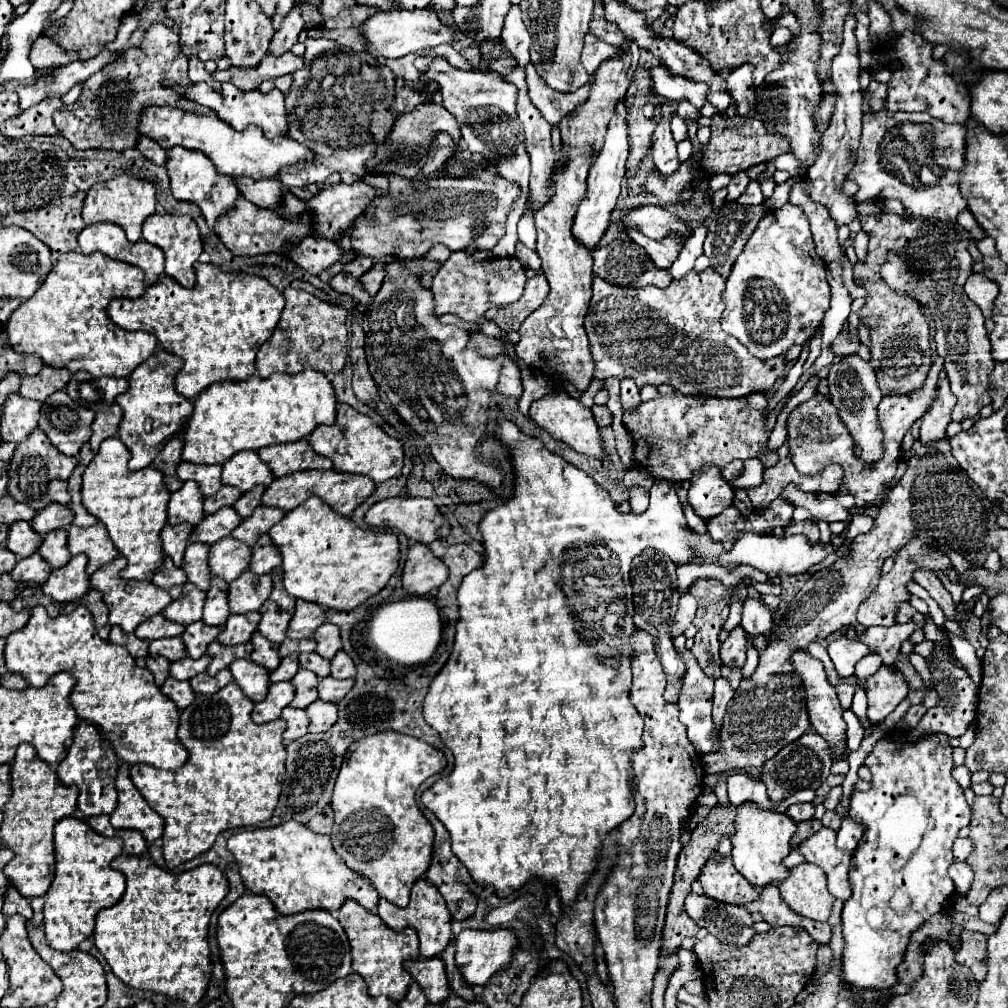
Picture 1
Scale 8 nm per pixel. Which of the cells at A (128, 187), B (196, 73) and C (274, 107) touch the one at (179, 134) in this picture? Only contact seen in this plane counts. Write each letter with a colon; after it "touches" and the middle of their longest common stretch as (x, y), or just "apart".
A: apart
B: apart
C: touches (246, 127)

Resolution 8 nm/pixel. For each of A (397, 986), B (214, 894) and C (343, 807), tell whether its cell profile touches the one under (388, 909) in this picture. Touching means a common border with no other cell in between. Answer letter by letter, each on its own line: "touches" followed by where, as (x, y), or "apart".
A: touches (400, 929)
B: apart
C: touches (409, 896)

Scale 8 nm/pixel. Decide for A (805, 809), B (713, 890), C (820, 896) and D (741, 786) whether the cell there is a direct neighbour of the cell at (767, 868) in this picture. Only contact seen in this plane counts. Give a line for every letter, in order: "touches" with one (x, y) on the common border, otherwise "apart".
A: touches (790, 818)
B: touches (742, 875)
C: touches (785, 878)
D: touches (757, 805)

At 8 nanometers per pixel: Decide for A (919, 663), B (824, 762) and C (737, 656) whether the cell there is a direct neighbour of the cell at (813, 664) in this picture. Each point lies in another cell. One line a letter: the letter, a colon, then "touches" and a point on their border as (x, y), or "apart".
A: apart
B: touches (824, 740)
C: apart

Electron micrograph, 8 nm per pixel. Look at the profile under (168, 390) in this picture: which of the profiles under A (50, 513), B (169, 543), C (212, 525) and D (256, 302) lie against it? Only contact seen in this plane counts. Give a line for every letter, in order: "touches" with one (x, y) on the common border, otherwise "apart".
A: apart
B: apart
C: apart
D: touches (178, 373)

